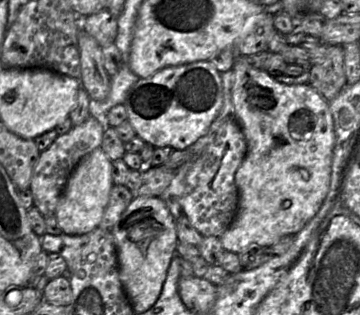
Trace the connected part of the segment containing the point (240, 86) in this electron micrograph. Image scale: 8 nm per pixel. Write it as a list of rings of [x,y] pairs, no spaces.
[[[237,56],[232,69],[234,116],[247,140],[247,153],[235,173],[238,209],[220,242],[223,250],[240,254],[253,248],[272,247],[281,237],[294,236],[317,213],[331,182],[335,132],[329,102],[308,83],[281,83],[269,72],[254,68],[244,57]]]

